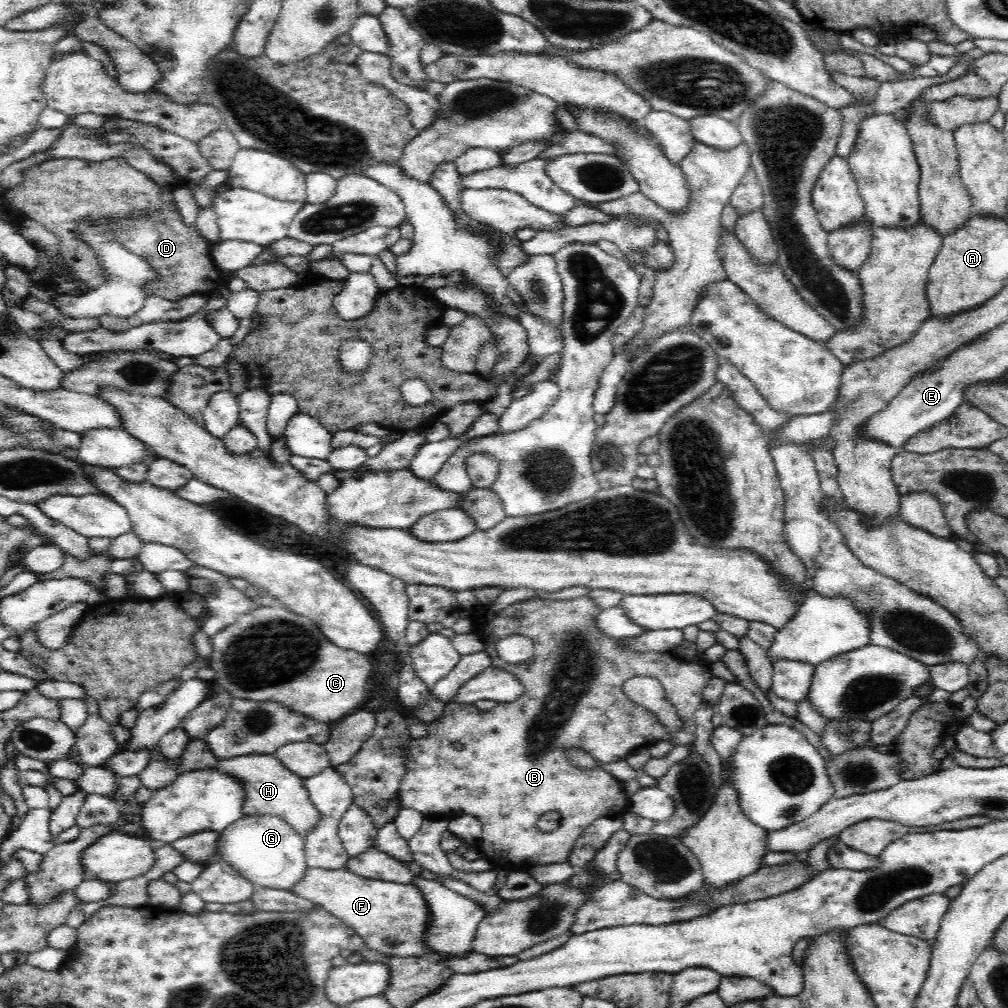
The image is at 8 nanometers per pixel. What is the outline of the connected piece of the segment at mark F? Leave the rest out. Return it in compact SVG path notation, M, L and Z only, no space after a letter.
M347 867L336 870L309 868L291 891L327 910L346 926L353 928L368 949L389 957L432 957L425 945L425 934L431 923L424 895L414 884L398 884L364 878Z

